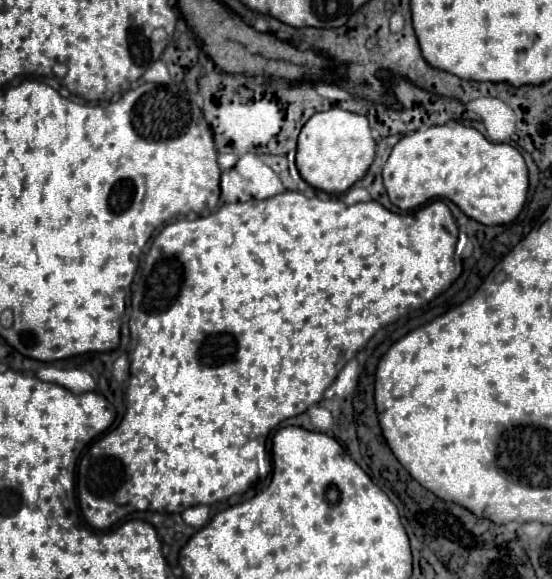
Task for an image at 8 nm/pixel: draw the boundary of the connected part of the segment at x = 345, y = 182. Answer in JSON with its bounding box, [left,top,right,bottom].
[296,108,376,194]

